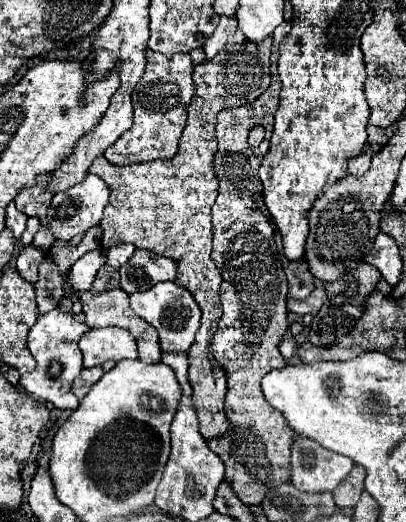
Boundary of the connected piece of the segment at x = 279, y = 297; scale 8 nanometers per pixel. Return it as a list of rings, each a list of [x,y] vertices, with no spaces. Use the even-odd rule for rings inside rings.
[[[285,21],[283,25],[279,25],[273,31],[273,49],[271,49],[271,85],[269,89],[253,103],[249,105],[241,105],[241,107],[233,107],[233,109],[223,109],[217,115],[217,125],[215,125],[215,135],[217,135],[217,143],[219,149],[215,153],[215,175],[219,179],[219,195],[217,201],[213,205],[213,261],[217,265],[217,269],[223,275],[223,283],[221,283],[221,307],[223,307],[223,315],[221,315],[221,323],[219,329],[215,331],[215,345],[213,345],[213,355],[217,357],[217,361],[223,365],[223,369],[227,371],[227,397],[225,397],[225,413],[231,421],[231,429],[217,437],[217,439],[209,439],[209,447],[221,457],[221,461],[225,463],[225,481],[229,481],[229,485],[233,487],[233,491],[237,493],[237,497],[245,503],[245,505],[261,505],[265,495],[269,493],[269,489],[283,485],[283,483],[291,483],[291,445],[293,445],[293,437],[295,433],[289,429],[289,425],[285,423],[283,415],[273,409],[263,393],[261,393],[261,377],[269,371],[269,369],[279,369],[285,365],[283,355],[279,353],[279,343],[283,341],[285,333],[289,331],[289,321],[287,321],[287,279],[283,273],[283,265],[279,259],[279,251],[275,245],[275,229],[269,223],[269,217],[263,215],[257,207],[255,207],[255,195],[263,193],[263,185],[261,179],[257,175],[257,169],[263,161],[263,157],[269,151],[269,137],[271,137],[271,129],[273,129],[273,115],[277,111],[279,105],[279,91],[281,91],[281,81],[277,75],[277,59],[279,59],[279,43],[283,41],[283,37],[289,33],[291,23]],[[253,125],[263,125],[265,127],[265,139],[259,147],[251,147],[247,143],[247,133]]]

